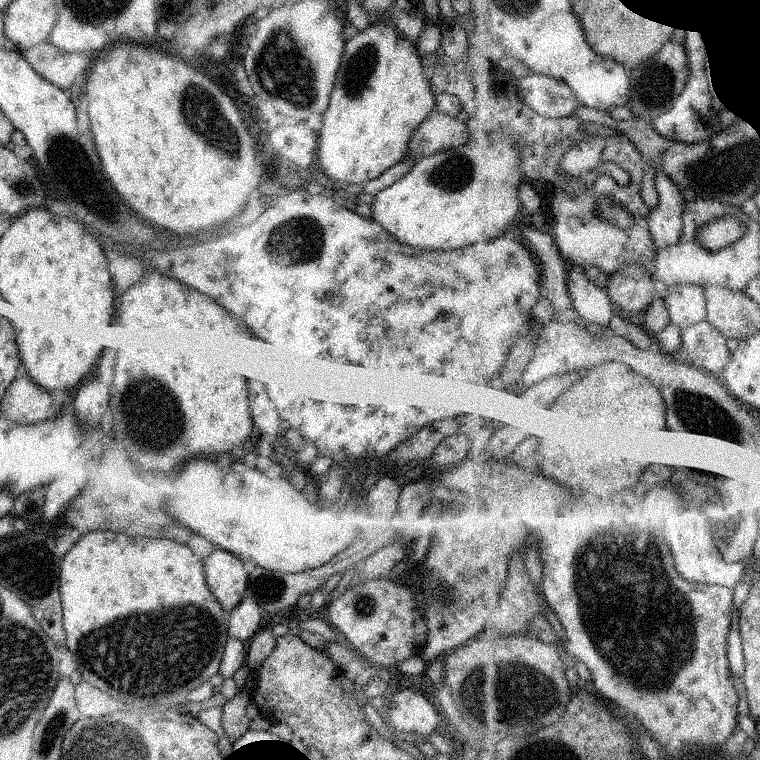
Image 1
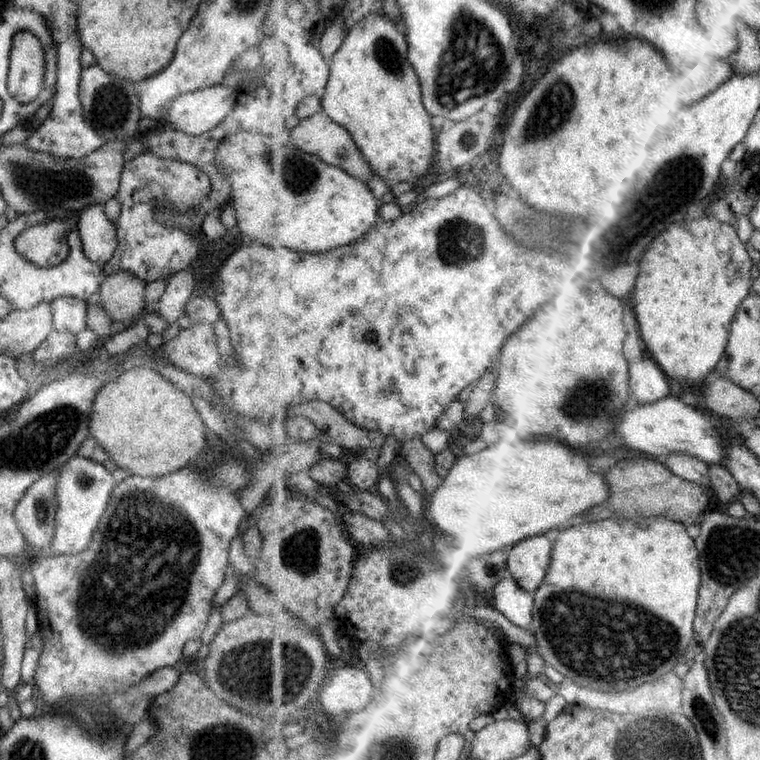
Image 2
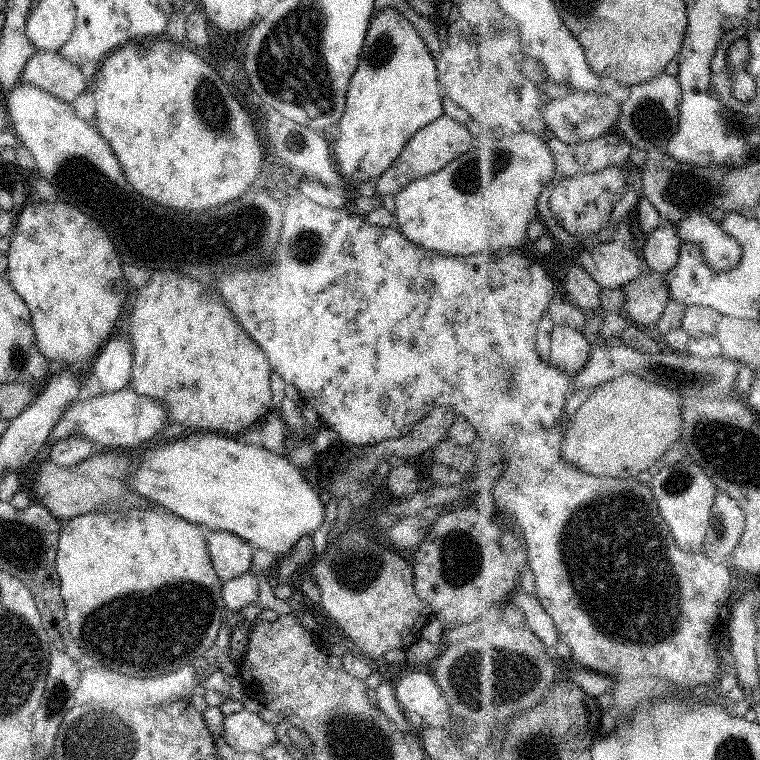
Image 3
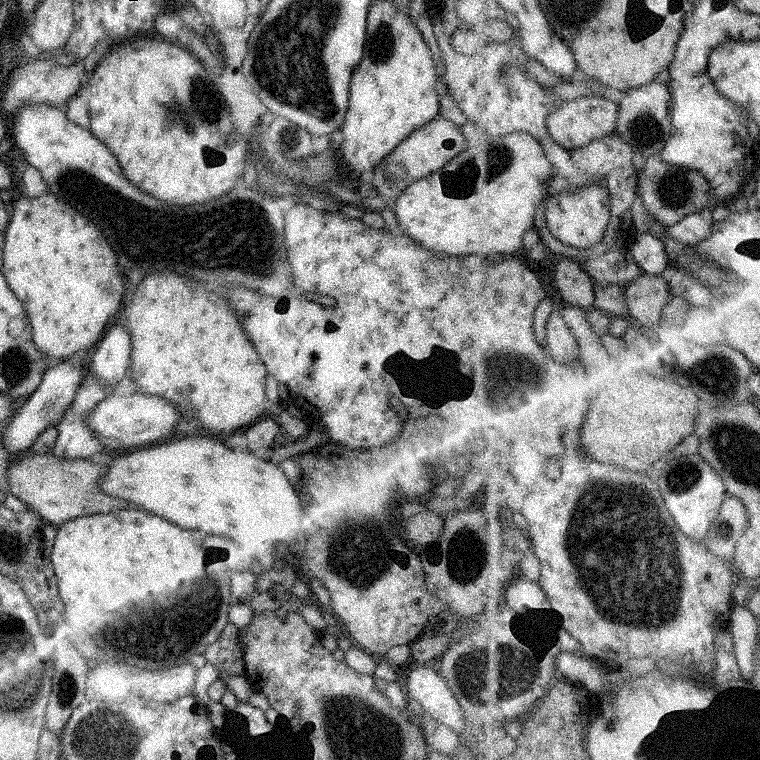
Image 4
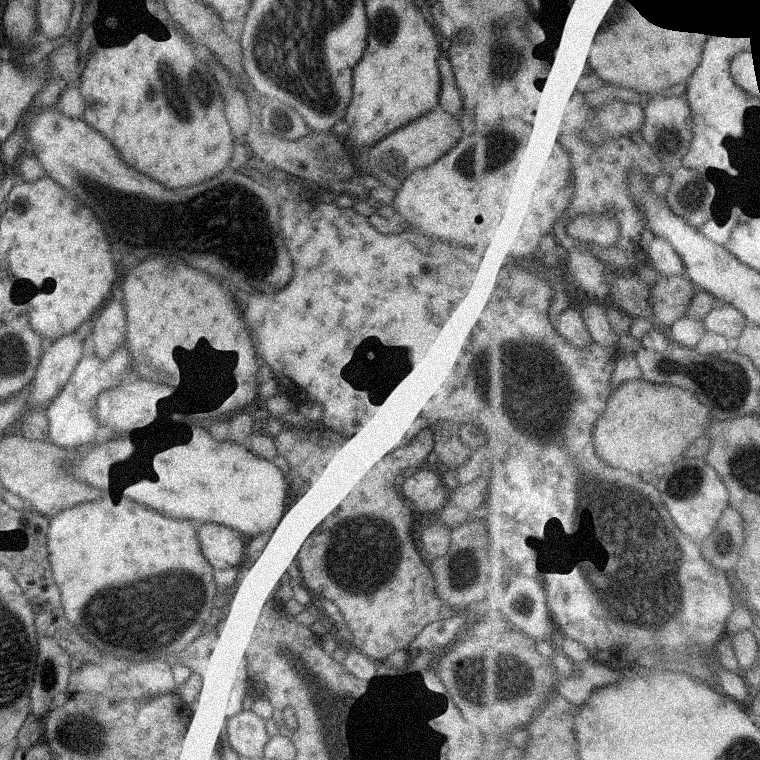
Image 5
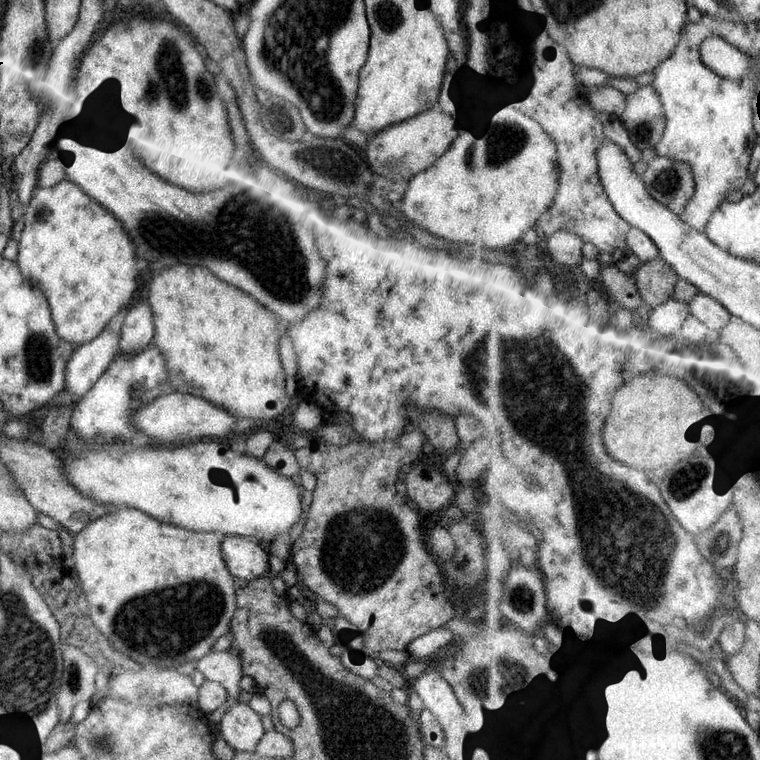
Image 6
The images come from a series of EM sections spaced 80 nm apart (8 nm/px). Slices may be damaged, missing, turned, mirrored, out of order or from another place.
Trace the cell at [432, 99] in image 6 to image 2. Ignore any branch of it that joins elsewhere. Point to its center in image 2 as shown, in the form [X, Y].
[372, 89]

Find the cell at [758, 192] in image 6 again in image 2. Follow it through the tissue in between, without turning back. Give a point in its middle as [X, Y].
[22, 286]

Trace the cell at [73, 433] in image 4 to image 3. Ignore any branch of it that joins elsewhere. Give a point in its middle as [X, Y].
[69, 451]

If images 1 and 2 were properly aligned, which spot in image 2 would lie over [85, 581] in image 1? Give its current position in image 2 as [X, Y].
[674, 570]

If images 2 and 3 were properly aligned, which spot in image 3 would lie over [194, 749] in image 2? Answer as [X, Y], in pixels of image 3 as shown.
[569, 756]

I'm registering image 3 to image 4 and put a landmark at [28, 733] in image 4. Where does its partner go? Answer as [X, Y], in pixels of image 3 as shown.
[22, 736]

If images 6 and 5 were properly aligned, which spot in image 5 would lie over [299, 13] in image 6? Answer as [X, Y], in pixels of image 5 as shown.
[298, 11]

